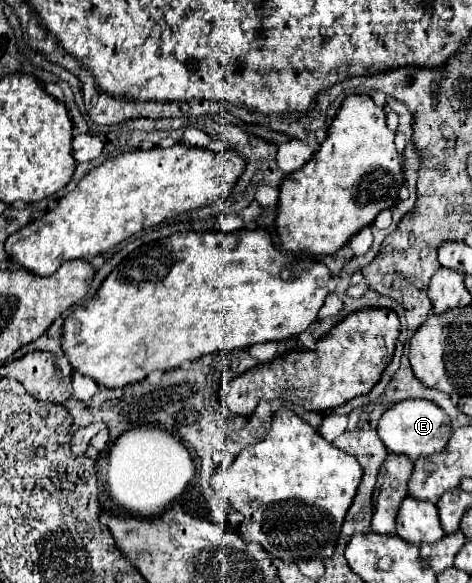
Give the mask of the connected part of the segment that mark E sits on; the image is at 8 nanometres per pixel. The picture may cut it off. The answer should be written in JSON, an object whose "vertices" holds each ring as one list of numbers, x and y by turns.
{"vertices":[[407,399,407,401,399,401,395,405,391,405,379,419,377,425,377,433,383,441,383,445,387,447,389,453,403,453,407,457,411,457,413,461,417,457,427,457,433,455,441,449,445,449,449,437,451,437,451,419,447,417,447,413,443,413,443,409,439,409,439,405,435,405,433,401,427,399]]}

